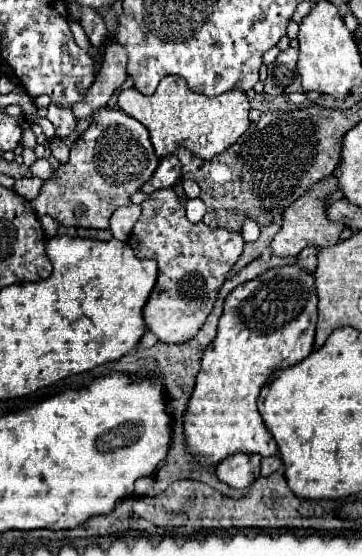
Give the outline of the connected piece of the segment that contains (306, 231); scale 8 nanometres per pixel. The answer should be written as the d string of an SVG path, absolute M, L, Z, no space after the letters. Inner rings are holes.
M334 170L334 174L314 186L310 186L310 190L300 196L292 206L286 208L284 212L284 224L280 228L280 232L274 236L272 240L272 252L280 258L294 258L298 256L306 246L318 246L318 248L326 248L326 246L334 246L340 240L340 234L344 230L342 224L334 224L326 218L324 210L326 210L326 196L328 192L334 192L338 188L338 170Z

